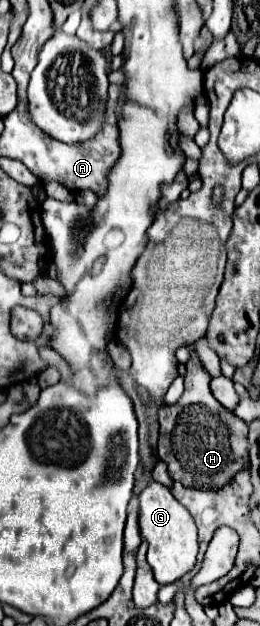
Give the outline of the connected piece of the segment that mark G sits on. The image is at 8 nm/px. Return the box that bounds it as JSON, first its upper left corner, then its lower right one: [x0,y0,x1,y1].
[140,481,198,585]

